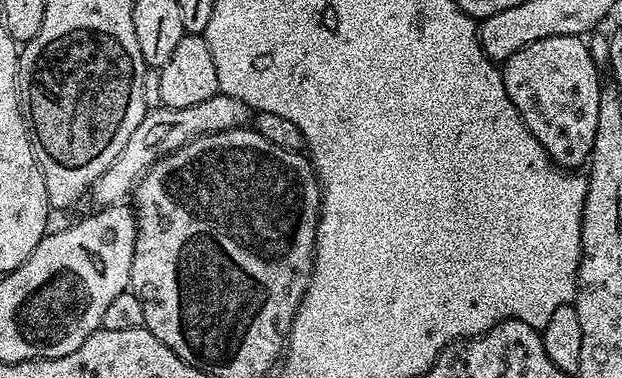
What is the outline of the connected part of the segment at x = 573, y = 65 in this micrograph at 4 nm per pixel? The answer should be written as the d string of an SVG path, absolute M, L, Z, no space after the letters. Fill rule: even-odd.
M581 35L549 36L524 45L516 54L512 54L501 65L503 86L516 106L520 115L535 138L544 146L544 150L555 165L568 170L578 170L587 163L590 151L594 149L596 138L596 118L600 118L600 94L603 81L598 81L598 68L594 65L594 56Z

